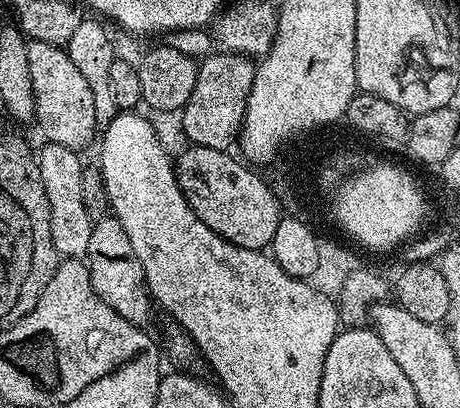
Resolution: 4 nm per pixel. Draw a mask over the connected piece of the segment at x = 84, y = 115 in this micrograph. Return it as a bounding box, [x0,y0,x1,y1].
[28,41,100,153]

